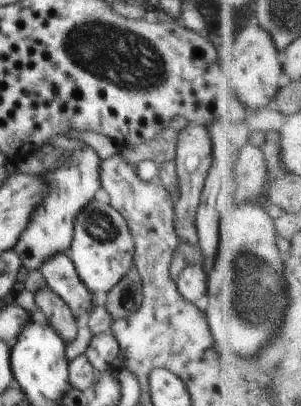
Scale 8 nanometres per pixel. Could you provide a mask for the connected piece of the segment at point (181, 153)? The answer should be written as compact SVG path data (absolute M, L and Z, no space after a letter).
M189 124L178 133L176 144L176 170L179 184L179 198L175 199L175 232L183 243L197 245L199 242L196 216L200 203L200 196L204 187L204 180L212 165L212 138L206 124Z

